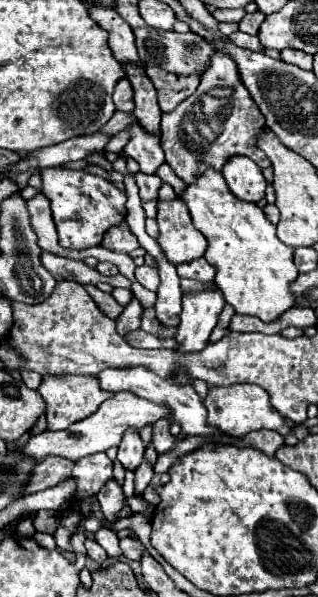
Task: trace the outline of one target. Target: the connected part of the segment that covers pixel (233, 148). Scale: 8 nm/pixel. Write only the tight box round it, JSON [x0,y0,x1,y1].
[160,49,270,177]

